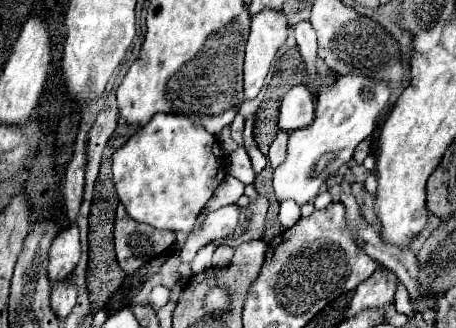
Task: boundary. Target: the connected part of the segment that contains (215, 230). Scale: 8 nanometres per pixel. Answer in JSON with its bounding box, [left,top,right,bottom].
[179,205,241,263]

